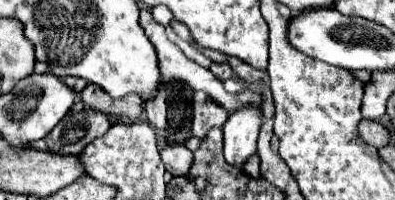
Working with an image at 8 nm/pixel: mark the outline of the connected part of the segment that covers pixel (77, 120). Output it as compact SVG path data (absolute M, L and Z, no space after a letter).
M77 98L73 110L69 110L61 124L55 126L55 130L49 132L43 140L33 142L31 146L35 150L75 156L81 154L81 150L97 136L105 134L109 126L109 118L105 118L103 114L93 114L93 110L89 110L89 106L85 106L81 98Z

